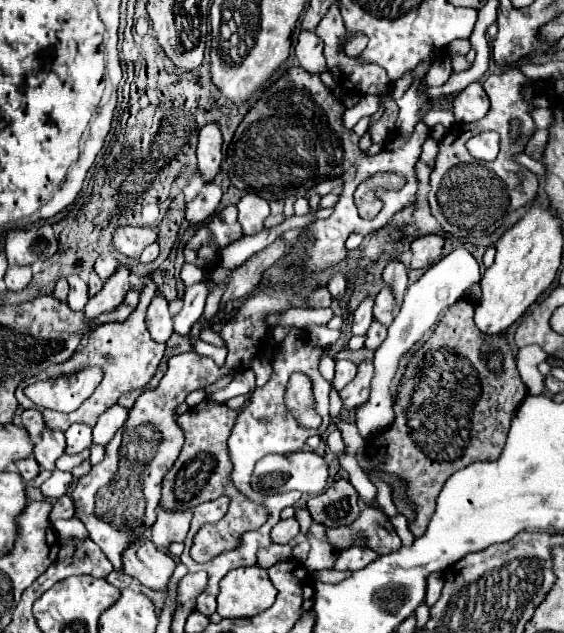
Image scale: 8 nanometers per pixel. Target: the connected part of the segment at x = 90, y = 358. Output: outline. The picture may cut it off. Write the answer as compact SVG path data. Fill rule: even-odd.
M148 282L140 294L140 304L138 308L134 310L134 314L130 314L130 318L126 322L112 322L112 324L104 324L100 328L96 328L90 338L86 340L86 346L76 350L74 356L68 359L68 362L61 363L58 367L51 367L45 370L39 376L33 376L32 384L37 381L44 381L52 378L57 378L61 375L72 374L76 370L84 370L88 366L100 366L102 372L104 372L104 378L102 382L98 384L98 388L94 390L94 394L84 400L84 404L70 412L70 414L62 414L62 412L56 412L56 410L46 410L46 408L40 408L40 406L34 406L34 402L30 398L24 396L24 388L28 386L28 380L24 380L18 390L16 390L16 398L20 402L20 406L26 410L26 408L38 408L42 414L44 414L44 420L46 420L46 426L52 428L52 430L60 430L60 432L66 432L74 422L82 422L86 426L94 426L98 416L104 414L110 406L116 404L116 400L130 392L130 390L136 390L136 388L144 388L152 376L156 374L156 368L164 356L164 344L158 344L150 338L148 330L146 330L146 324L144 324L144 316L146 316L146 310L148 310L148 304L150 300L154 298L156 294L156 284L154 282Z

